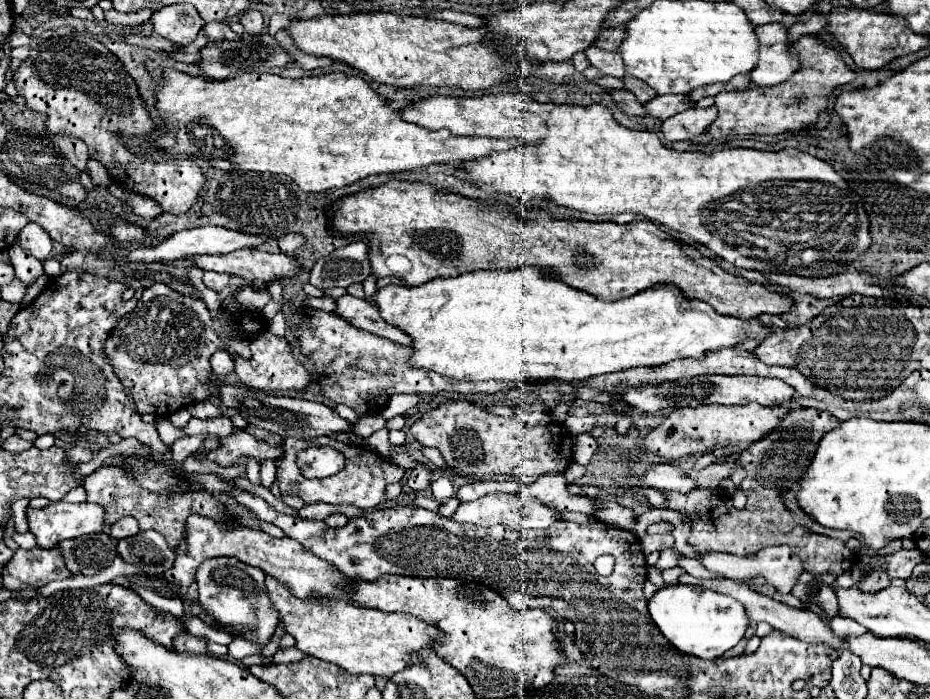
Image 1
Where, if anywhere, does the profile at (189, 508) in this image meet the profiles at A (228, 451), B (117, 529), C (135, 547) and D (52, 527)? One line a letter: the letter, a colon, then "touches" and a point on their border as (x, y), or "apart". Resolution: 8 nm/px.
A: apart
B: touches (123, 517)
C: touches (162, 535)
D: touches (102, 507)

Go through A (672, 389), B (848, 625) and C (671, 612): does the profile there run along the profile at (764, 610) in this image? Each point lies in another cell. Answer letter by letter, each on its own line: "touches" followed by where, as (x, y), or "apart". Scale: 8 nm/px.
A: apart
B: touches (836, 634)
C: touches (740, 603)

